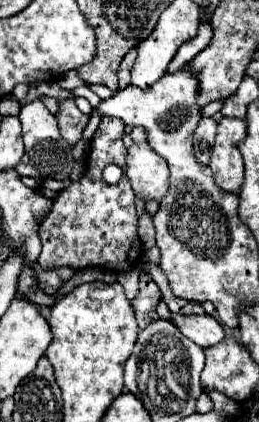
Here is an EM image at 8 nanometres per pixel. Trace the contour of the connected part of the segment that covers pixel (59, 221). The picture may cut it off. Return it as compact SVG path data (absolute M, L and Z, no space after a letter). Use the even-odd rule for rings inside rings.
M103 116L89 149L89 161L85 175L61 191L55 199L51 213L43 219L39 237L43 241L43 251L37 259L41 269L85 269L99 267L113 273L125 273L139 265L141 261L141 241L137 235L137 211L135 193L127 176L127 148L123 145L125 124L121 119ZM115 163L124 174L115 185L103 181L103 167Z

